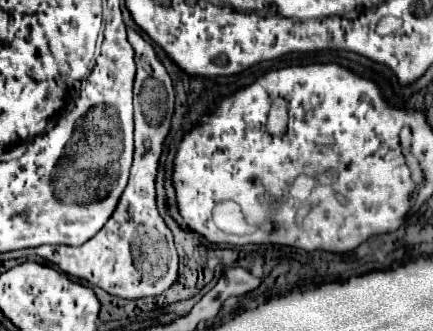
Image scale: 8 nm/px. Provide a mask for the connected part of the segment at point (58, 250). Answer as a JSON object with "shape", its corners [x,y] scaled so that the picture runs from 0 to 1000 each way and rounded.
{"shape":[[[298,88],[298,130],[312,148],[316,233],[312,233],[312,480],[303,505],[298,559],[284,577],[275,619],[242,686],[187,746],[99,740],[62,752],[58,770],[99,776],[136,801],[150,825],[196,843],[210,861],[242,873],[247,885],[284,903],[353,897],[381,879],[409,843],[409,758],[400,710],[367,650],[358,607],[358,541],[367,517],[367,474],[381,414],[395,390],[400,347],[400,257],[390,221],[367,190],[353,142],[330,124],[321,100]]]}

